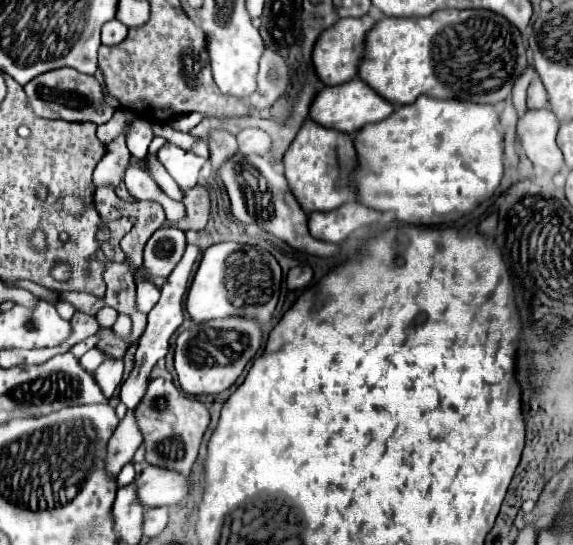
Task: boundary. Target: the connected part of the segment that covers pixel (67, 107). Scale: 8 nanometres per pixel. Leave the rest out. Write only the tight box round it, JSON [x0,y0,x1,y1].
[25,69,115,123]

